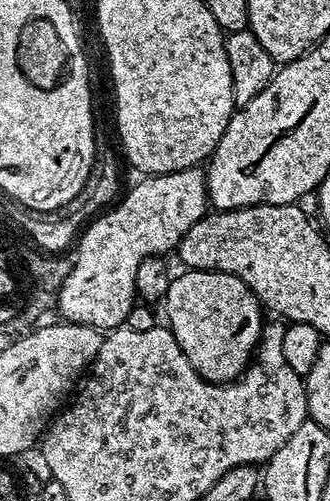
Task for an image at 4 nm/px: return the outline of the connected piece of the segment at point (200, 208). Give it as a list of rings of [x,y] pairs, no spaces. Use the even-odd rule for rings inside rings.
[[[192,166],[170,174],[145,176],[140,180],[142,182],[135,183],[126,192],[121,206],[114,205],[112,208],[98,213],[84,227],[75,246],[77,254],[72,255],[71,272],[55,294],[55,298],[57,298],[56,313],[66,323],[78,322],[80,326],[93,326],[102,332],[124,327],[127,312],[131,312],[135,299],[138,297],[135,272],[139,272],[139,264],[143,264],[143,260],[148,258],[168,255],[168,250],[169,253],[176,251],[183,236],[187,236],[187,228],[191,228],[191,224],[195,224],[200,218],[204,218],[210,209],[209,189],[205,183],[205,170],[201,166]]]

